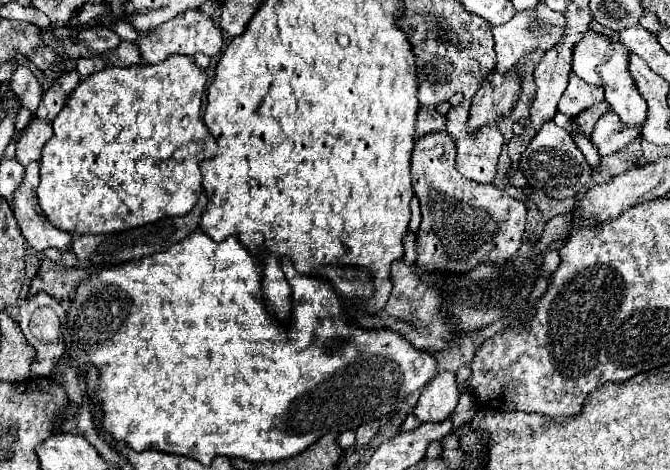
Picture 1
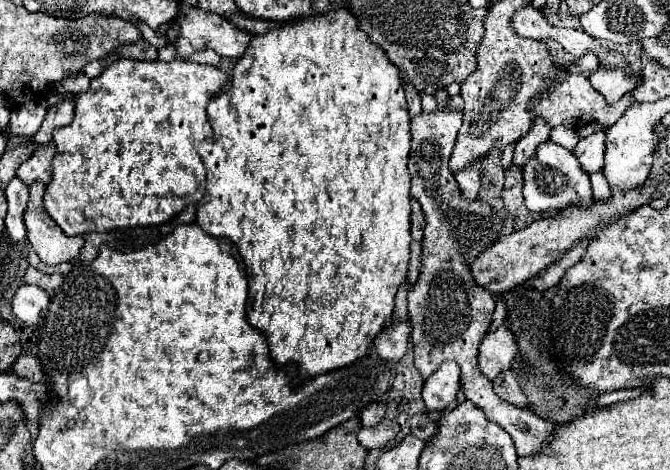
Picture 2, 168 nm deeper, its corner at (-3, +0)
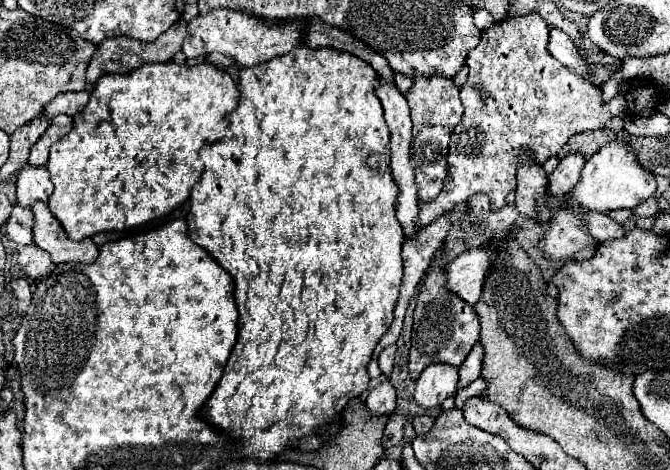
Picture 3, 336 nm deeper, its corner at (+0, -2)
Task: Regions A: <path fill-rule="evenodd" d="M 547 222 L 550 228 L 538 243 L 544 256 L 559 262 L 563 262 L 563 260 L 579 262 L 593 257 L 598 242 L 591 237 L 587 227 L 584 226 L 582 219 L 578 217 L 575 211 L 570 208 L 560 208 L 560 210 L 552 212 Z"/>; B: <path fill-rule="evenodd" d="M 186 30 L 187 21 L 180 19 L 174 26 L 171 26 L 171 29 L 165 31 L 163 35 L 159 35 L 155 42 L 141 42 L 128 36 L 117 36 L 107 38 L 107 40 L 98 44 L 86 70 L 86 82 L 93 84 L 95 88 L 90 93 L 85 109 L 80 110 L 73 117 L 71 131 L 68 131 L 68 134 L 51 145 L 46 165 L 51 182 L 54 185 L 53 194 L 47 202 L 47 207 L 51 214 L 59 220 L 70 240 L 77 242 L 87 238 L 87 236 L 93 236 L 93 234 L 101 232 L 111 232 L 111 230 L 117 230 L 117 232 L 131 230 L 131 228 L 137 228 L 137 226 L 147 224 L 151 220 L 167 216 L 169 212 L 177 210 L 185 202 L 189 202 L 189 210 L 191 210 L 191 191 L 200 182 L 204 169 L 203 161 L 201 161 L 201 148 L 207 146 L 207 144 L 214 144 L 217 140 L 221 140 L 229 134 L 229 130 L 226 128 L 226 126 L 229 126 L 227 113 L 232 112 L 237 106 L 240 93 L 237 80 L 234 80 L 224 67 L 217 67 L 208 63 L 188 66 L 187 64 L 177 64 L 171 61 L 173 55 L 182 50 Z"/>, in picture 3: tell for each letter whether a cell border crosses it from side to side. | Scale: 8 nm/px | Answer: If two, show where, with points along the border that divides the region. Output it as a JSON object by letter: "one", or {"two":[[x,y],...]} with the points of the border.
{"A":"one","B":{"two":[[170,61],[143,63],[123,73],[107,73],[94,85]]}}

